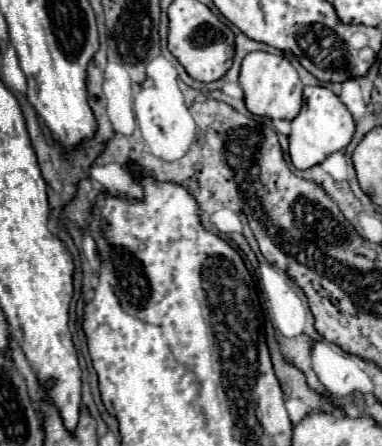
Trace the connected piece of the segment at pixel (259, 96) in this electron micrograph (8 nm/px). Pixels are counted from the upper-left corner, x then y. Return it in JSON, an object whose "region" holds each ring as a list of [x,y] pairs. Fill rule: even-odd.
{"region":[[[252,52],[244,58],[242,70],[240,70],[240,86],[244,90],[246,108],[256,116],[266,118],[282,118],[282,120],[294,120],[302,108],[302,90],[304,84],[298,78],[296,68],[278,54],[270,52]]]}

